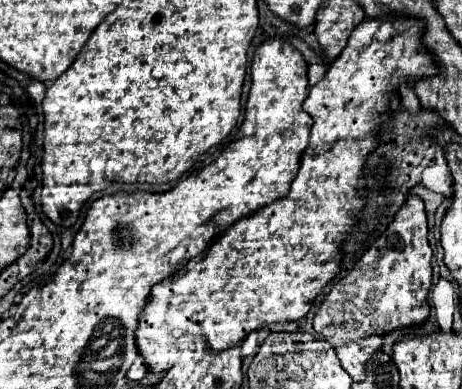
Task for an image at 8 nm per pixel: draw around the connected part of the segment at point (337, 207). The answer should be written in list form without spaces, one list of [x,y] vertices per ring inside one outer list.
[[[387,16],[381,20],[361,22],[349,36],[343,52],[329,64],[323,80],[309,90],[303,108],[313,118],[311,140],[299,160],[299,170],[291,182],[289,194],[265,204],[255,214],[237,220],[177,274],[151,288],[149,302],[139,318],[137,346],[145,364],[153,372],[169,370],[185,350],[205,348],[219,352],[235,346],[251,330],[265,324],[303,318],[311,310],[317,294],[339,272],[339,246],[351,230],[355,216],[363,208],[363,198],[357,196],[357,182],[363,172],[365,156],[375,148],[375,128],[381,112],[385,110],[385,104],[381,106],[381,102],[389,102],[389,92],[397,90],[401,80],[413,82],[417,78],[437,74],[435,62],[429,52],[423,50],[423,24],[413,18],[399,18],[395,26],[393,20],[393,16]]]

